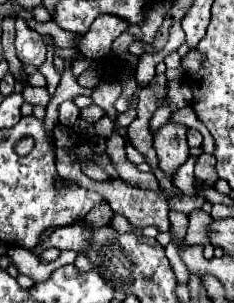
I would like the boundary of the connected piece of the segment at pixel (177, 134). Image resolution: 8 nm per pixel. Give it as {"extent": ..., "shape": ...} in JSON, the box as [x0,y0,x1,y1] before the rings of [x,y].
{"extent":[154,122,190,174],"shape":[[[166,122],[154,132],[154,150],[162,172],[174,174],[186,162],[190,150],[186,144],[186,130],[184,124]]]}

